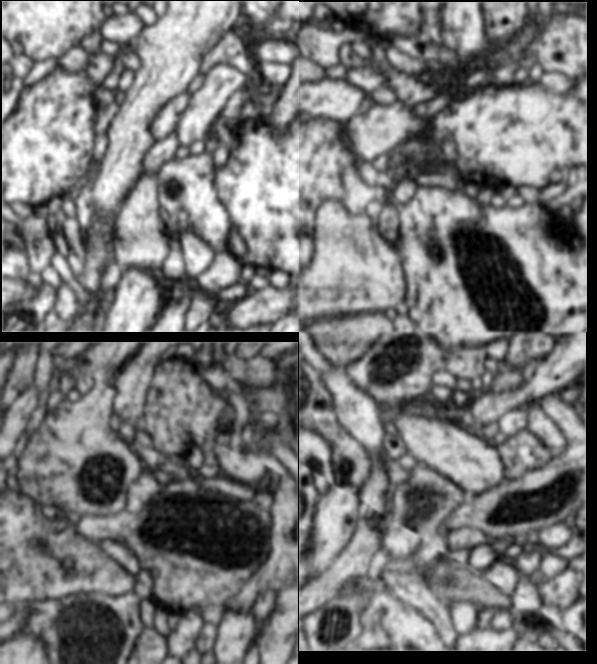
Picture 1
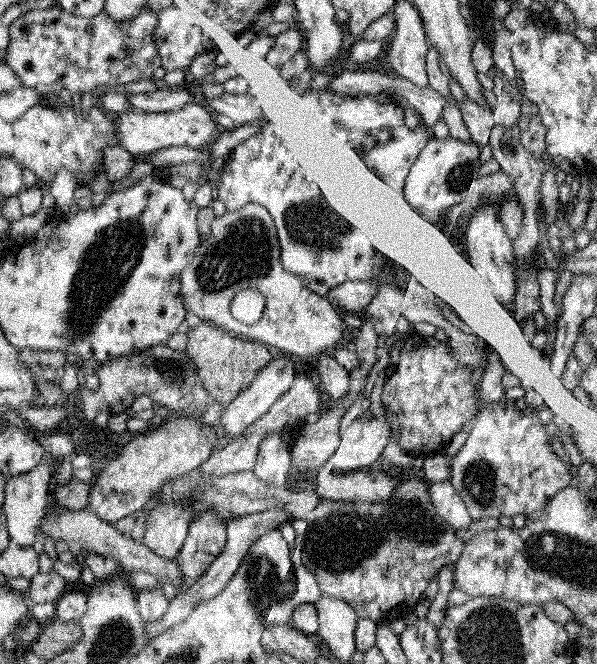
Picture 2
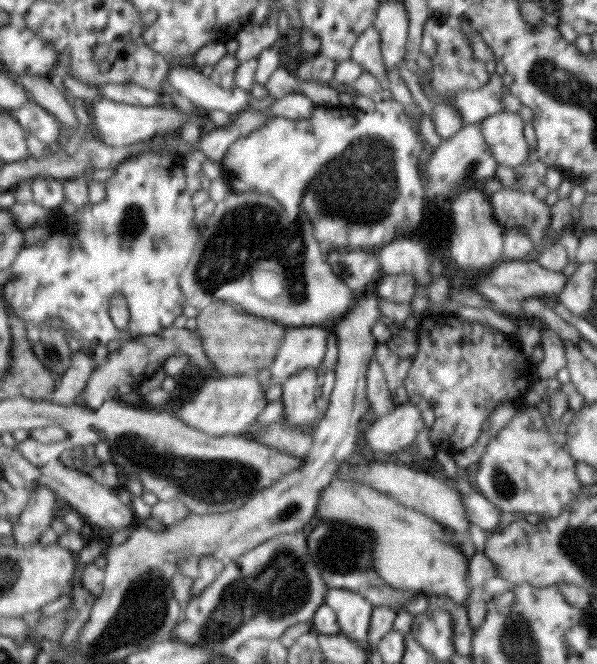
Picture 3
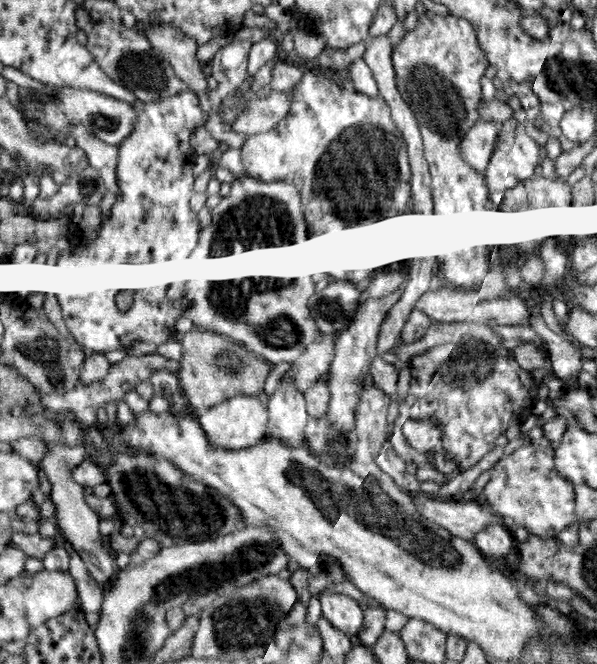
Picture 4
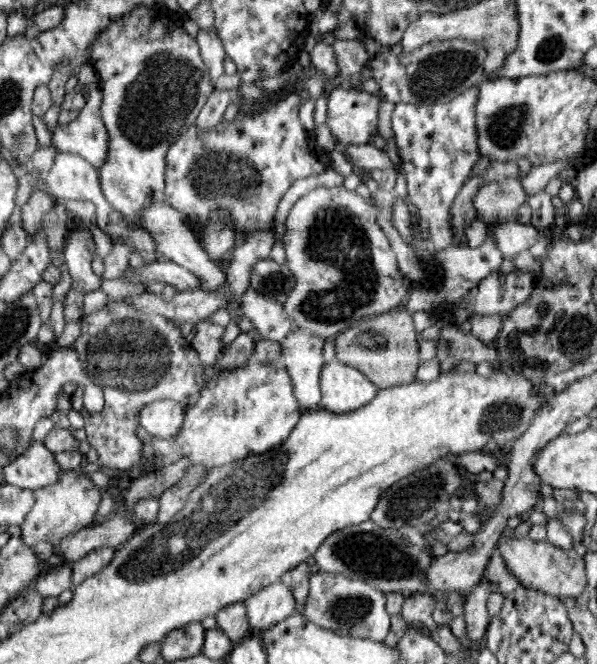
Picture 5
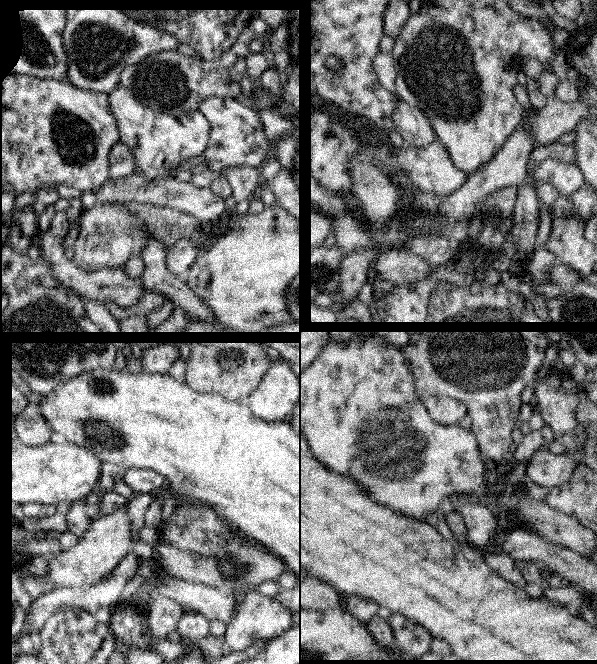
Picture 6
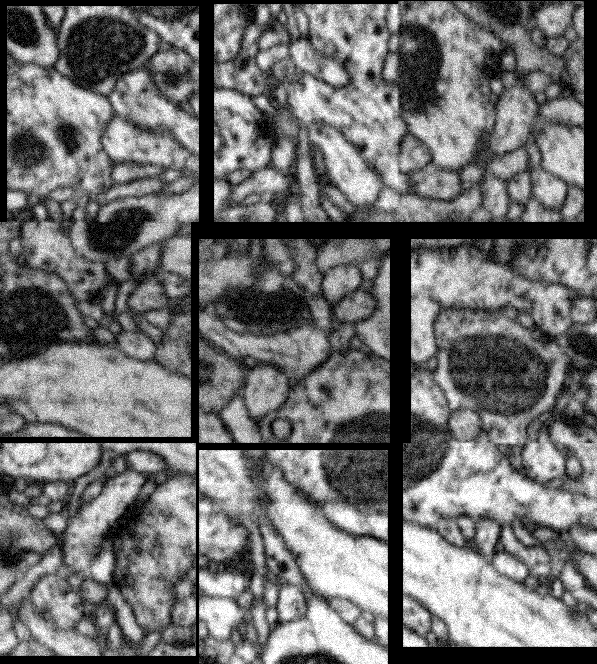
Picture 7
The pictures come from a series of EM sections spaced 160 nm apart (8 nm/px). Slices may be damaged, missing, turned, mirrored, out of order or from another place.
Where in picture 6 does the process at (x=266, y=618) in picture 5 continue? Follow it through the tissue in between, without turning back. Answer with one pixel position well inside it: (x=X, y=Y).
(x=313, y=595)

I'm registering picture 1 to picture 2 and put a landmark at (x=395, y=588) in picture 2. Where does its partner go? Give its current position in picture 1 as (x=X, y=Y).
(x=176, y=588)

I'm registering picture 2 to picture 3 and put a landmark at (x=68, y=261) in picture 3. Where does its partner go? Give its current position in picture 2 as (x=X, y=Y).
(x=60, y=276)

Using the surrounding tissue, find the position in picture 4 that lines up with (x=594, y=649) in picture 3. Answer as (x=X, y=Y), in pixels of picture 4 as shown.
(x=592, y=656)

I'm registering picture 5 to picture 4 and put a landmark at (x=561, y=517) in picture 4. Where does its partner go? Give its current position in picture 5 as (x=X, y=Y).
(x=40, y=516)

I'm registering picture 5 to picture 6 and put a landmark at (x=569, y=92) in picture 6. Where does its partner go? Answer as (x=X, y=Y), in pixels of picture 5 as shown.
(x=39, y=103)

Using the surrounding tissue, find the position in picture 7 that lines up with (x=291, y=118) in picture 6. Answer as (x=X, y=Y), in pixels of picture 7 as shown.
(x=304, y=112)

